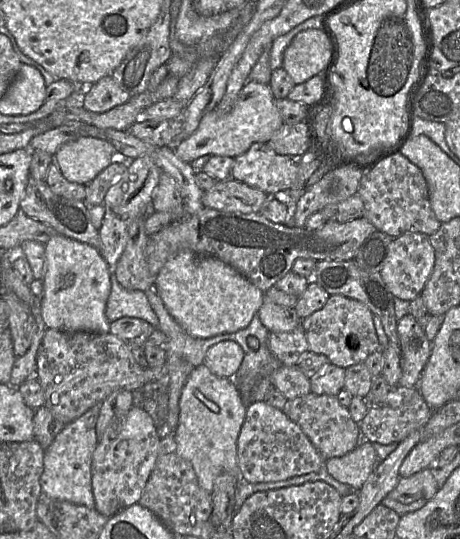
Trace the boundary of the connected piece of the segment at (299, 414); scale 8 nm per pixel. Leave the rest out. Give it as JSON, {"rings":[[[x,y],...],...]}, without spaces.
{"rings":[[[309,392],[304,396],[287,400],[282,411],[301,428],[324,459],[346,454],[362,440],[358,423],[353,421],[348,408],[342,406],[336,396]]]}

